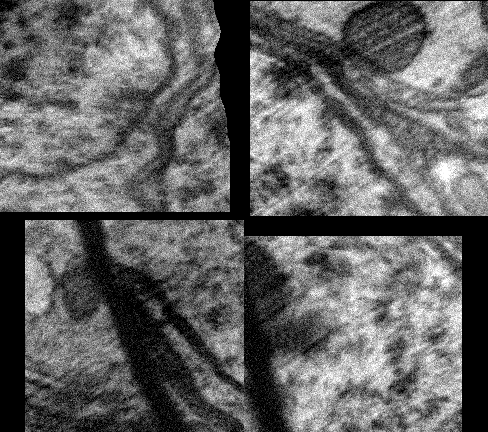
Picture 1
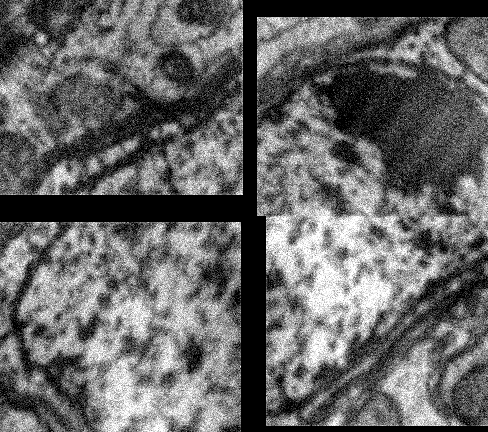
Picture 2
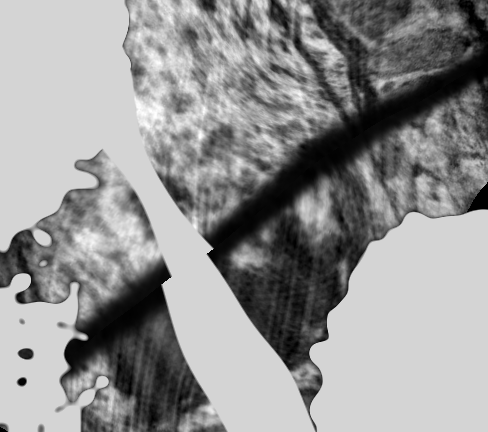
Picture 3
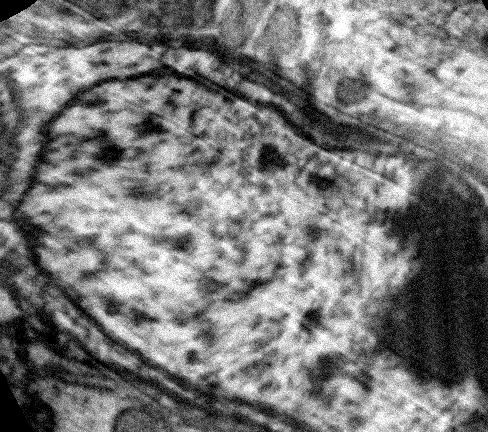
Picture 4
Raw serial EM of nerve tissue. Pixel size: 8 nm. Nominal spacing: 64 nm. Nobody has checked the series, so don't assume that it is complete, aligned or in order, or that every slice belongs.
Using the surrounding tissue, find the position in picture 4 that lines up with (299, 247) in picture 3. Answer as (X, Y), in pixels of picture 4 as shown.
(411, 218)

